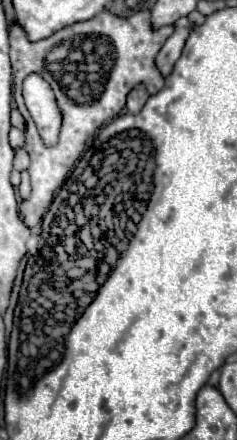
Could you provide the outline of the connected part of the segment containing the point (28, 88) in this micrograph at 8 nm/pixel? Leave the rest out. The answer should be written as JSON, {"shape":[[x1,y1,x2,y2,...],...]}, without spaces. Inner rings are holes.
{"shape":[[31,74,23,82,23,98,45,144,53,146,61,128,61,112,51,86,39,74]]}

